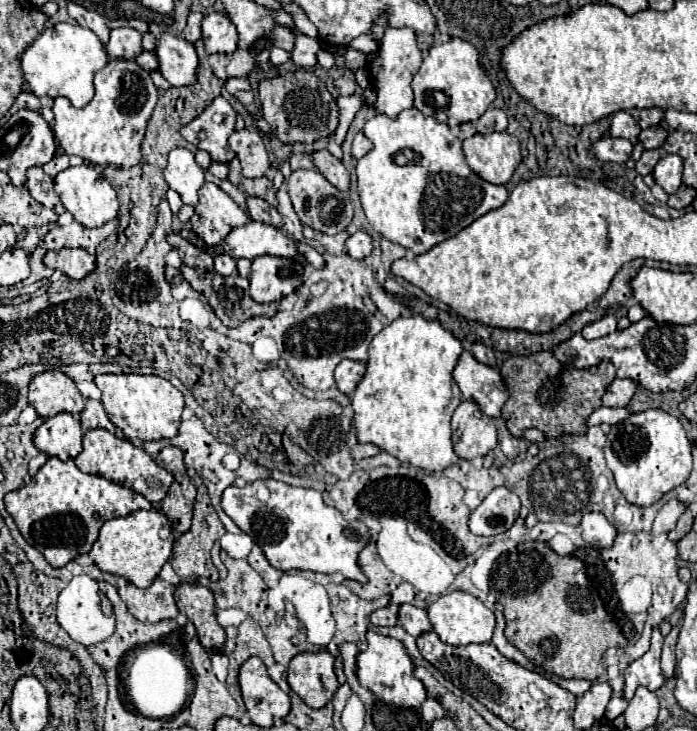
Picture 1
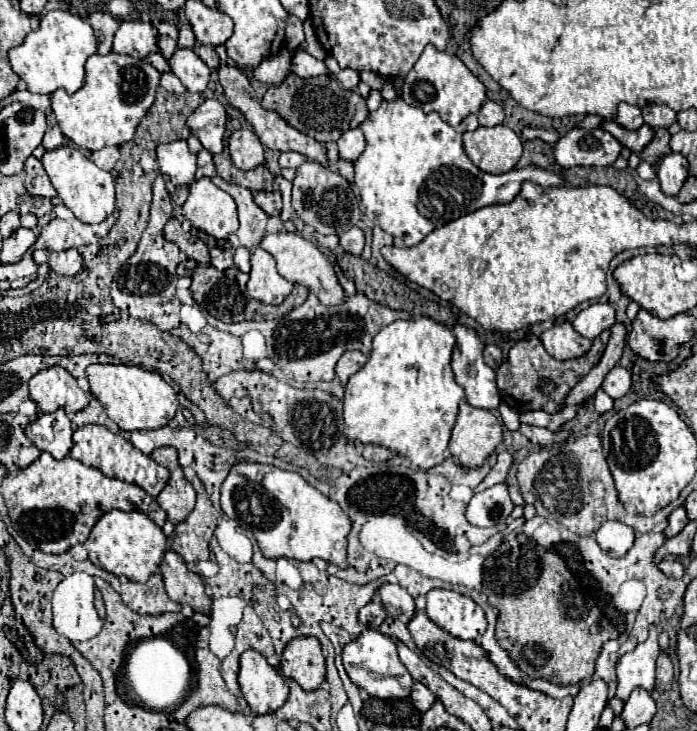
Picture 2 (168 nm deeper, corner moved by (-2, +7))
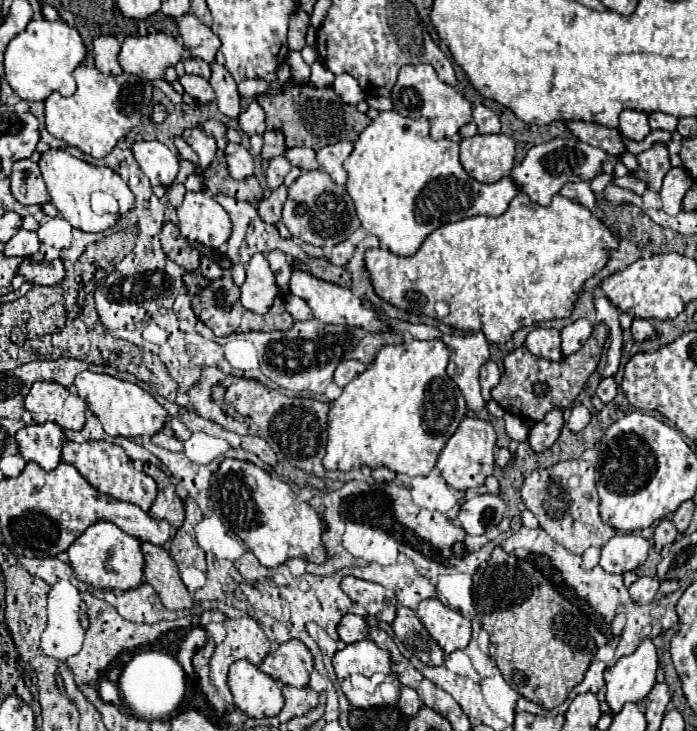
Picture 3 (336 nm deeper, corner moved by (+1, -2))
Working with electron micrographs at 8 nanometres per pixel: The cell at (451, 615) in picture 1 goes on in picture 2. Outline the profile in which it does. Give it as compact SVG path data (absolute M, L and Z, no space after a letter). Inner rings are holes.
M431 589L425 611L435 625L457 639L477 639L487 631L485 611L471 597L451 589Z

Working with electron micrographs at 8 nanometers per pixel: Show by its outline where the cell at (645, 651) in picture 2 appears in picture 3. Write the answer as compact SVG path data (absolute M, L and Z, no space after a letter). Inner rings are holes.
M644 640L634 654L622 656L614 666L604 670L606 702L612 712L620 712L626 702L640 702L656 684L656 646Z

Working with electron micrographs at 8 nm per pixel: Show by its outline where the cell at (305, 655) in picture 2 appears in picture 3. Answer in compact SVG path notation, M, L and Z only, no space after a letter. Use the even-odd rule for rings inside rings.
M290 640L280 644L274 652L268 652L258 668L282 684L304 688L314 670L314 660L300 640Z

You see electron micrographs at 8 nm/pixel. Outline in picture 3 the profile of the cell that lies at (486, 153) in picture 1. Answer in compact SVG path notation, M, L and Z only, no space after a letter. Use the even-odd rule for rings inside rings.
M476 134L460 142L460 162L478 182L498 182L514 166L514 140L506 134Z

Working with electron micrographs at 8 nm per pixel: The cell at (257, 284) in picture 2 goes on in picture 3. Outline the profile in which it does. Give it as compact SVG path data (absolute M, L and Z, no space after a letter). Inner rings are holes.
M254 254L246 266L246 282L242 284L240 294L242 306L250 312L266 314L278 294L280 290L276 286L268 260L264 258L264 254Z

